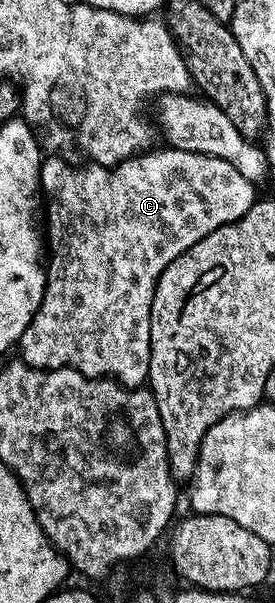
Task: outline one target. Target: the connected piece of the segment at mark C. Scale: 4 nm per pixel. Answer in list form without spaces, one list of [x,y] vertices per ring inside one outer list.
[[[162,147],[144,150],[139,155],[131,156],[128,160],[123,160],[114,166],[104,166],[91,162],[86,165],[88,168],[78,168],[77,165],[66,164],[63,160],[44,159],[42,161],[39,170],[39,187],[42,199],[45,201],[45,240],[49,245],[49,259],[45,264],[47,285],[43,288],[41,306],[37,306],[37,314],[33,314],[25,334],[21,334],[17,345],[18,355],[29,366],[44,370],[48,368],[76,368],[83,376],[118,380],[126,388],[137,388],[148,383],[149,354],[151,353],[151,343],[149,342],[151,307],[155,297],[155,284],[159,280],[159,276],[165,270],[165,266],[169,266],[169,262],[173,262],[173,258],[177,258],[189,246],[201,242],[203,236],[246,216],[247,211],[253,207],[257,199],[256,185],[247,181],[245,174],[233,170],[233,166],[229,166],[229,162],[205,154],[186,152],[180,148]]]

